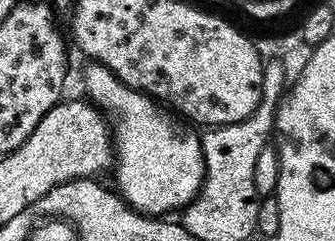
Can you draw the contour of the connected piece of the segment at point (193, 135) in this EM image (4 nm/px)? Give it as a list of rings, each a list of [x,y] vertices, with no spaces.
[[[91,62],[89,66],[86,76],[82,79],[83,85],[86,86],[84,95],[106,115],[112,128],[112,172],[114,171],[114,179],[118,182],[116,190],[119,196],[135,211],[151,217],[166,217],[169,216],[169,211],[181,212],[197,197],[198,190],[202,187],[202,179],[206,176],[199,132],[187,126],[177,114],[171,113],[161,102],[155,101],[142,91],[124,85],[124,81],[120,81],[120,77],[116,77],[103,63]]]

